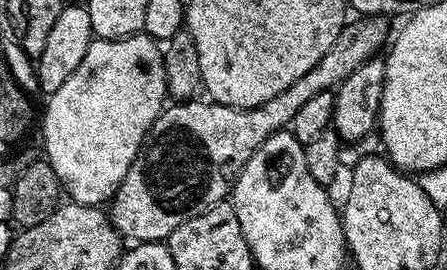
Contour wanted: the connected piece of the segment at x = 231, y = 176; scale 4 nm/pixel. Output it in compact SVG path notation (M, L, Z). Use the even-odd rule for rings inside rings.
M360 16L355 20L343 26L341 35L337 35L337 43L333 43L333 47L329 47L329 51L321 55L321 63L317 63L313 71L301 75L297 83L285 87L285 91L269 99L269 103L259 105L255 109L234 109L228 105L217 105L210 99L202 99L203 101L192 99L168 104L153 123L151 132L143 140L143 148L133 159L121 187L109 202L111 222L121 238L132 237L130 240L135 243L166 242L167 236L177 231L177 227L181 227L185 219L193 219L193 215L201 215L209 211L209 207L220 204L230 194L235 178L245 167L245 163L249 163L249 159L255 154L257 147L265 143L265 139L291 126L293 115L297 115L297 110L312 95L317 95L326 89L334 90L345 79L349 79L349 75L357 71L357 67L361 67L370 57L376 56L383 44L383 48L388 44L387 17Z

